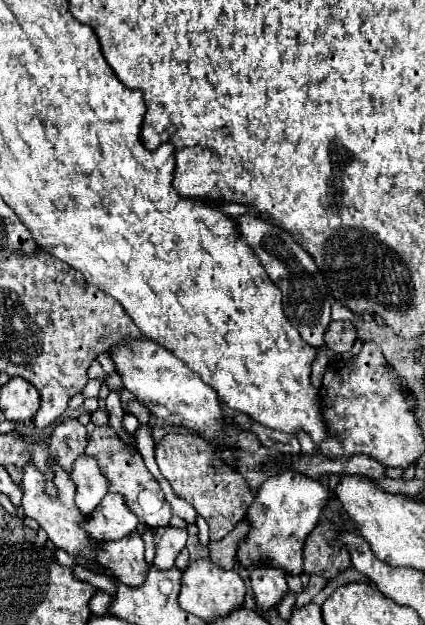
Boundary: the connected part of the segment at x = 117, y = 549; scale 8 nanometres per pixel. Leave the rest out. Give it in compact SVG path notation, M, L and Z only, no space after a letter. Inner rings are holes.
M140 534L124 536L124 540L104 542L98 546L98 562L122 584L140 586L146 580L148 564L144 560L144 542Z

